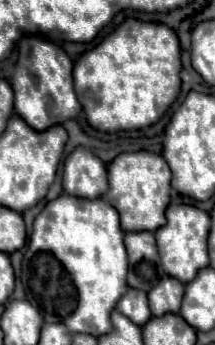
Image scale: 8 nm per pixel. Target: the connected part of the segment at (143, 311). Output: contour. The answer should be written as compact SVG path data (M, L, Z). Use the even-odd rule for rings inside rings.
M127 289L127 293L117 303L117 311L125 313L135 325L145 325L151 319L151 311L147 305L147 293L141 289Z

